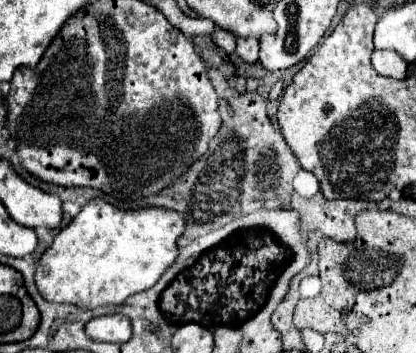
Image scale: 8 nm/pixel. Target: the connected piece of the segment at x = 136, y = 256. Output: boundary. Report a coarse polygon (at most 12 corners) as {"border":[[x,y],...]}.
{"border":[[90,200],[36,268],[48,302],[148,290],[186,230],[162,206]]}

